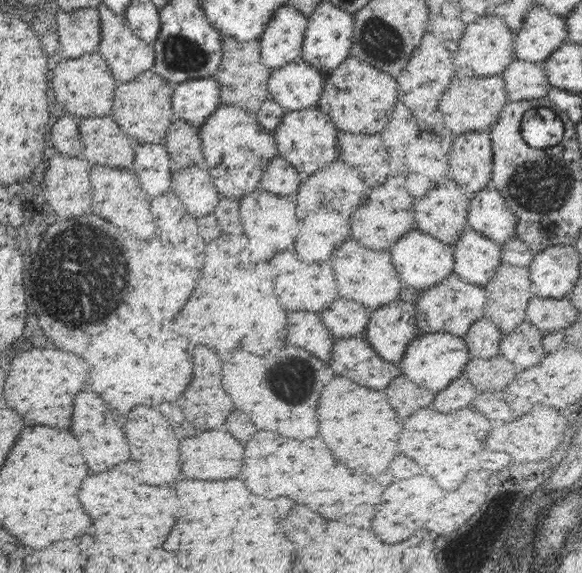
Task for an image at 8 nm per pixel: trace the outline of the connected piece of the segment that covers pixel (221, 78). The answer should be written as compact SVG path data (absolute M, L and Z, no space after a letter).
M224 36L222 45L224 58L214 77L221 86L221 104L240 107L254 114L258 113L262 104L270 98L267 84L271 74L269 68L262 70L261 58L256 58L252 56L252 52L248 52L248 48L258 48L258 43L256 41L238 42L230 36Z

